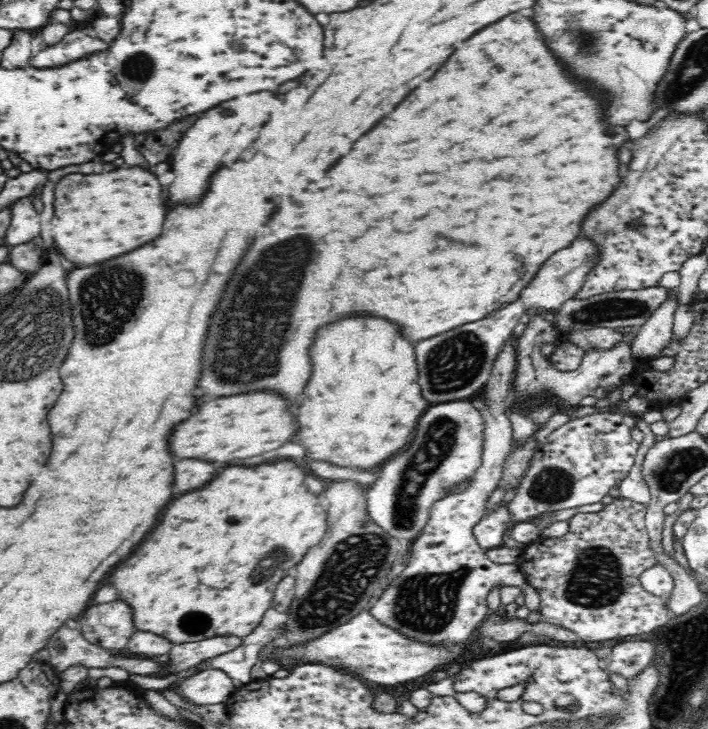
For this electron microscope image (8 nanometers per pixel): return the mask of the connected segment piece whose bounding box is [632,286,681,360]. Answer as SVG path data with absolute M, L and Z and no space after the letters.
M679 286L667 289L664 302L657 306L648 320L637 330L637 338L633 341L632 358L657 358L662 348L672 340L674 316L680 306L678 299Z

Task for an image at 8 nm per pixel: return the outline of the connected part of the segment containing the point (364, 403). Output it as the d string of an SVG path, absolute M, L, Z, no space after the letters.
M372 314L342 316L318 330L314 344L310 344L312 374L306 382L304 402L298 410L298 438L302 438L308 446L310 458L374 470L372 466L390 458L396 450L408 444L418 418L430 405L422 395L418 381L418 361L414 348L414 342L404 336L402 326L394 326L388 318Z

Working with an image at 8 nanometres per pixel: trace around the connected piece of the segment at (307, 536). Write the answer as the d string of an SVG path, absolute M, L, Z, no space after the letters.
M292 460L266 462L266 464L258 464L258 466L228 466L212 482L208 482L200 490L192 490L192 492L184 494L182 498L174 500L166 508L162 522L146 536L146 540L132 552L132 556L126 558L110 576L110 582L116 584L118 590L126 590L126 592L122 592L124 600L134 606L134 626L136 629L162 635L170 640L172 644L204 640L216 635L232 634L244 638L247 634L250 634L251 630L254 630L264 618L264 612L271 607L277 584L282 578L293 572L296 564L304 558L306 550L312 548L314 544L317 545L326 534L328 513L322 507L318 495L310 492L308 484L304 482L306 476L308 474L304 472L304 468L298 466Z

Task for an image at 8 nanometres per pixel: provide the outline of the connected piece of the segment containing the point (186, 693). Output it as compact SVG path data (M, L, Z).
M211 668L196 672L188 677L180 686L178 694L185 697L185 701L196 704L230 703L236 688L228 673Z

